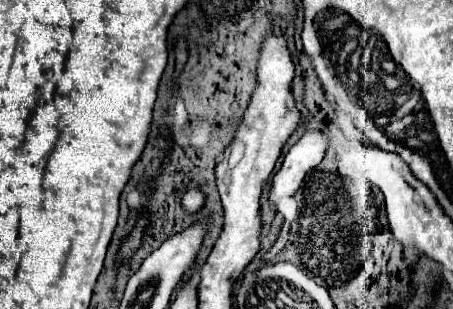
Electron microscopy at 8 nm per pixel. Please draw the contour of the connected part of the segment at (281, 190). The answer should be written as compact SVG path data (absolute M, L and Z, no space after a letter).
M307 131L285 155L283 165L273 177L273 185L269 191L269 205L277 211L277 201L283 197L291 197L303 183L303 177L309 169L317 167L325 155L327 137L321 131Z

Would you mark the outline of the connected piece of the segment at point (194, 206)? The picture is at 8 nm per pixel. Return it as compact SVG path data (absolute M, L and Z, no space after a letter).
M189 189L189 191L183 195L183 207L187 209L187 213L201 211L203 205L205 205L205 195L203 195L199 189Z

